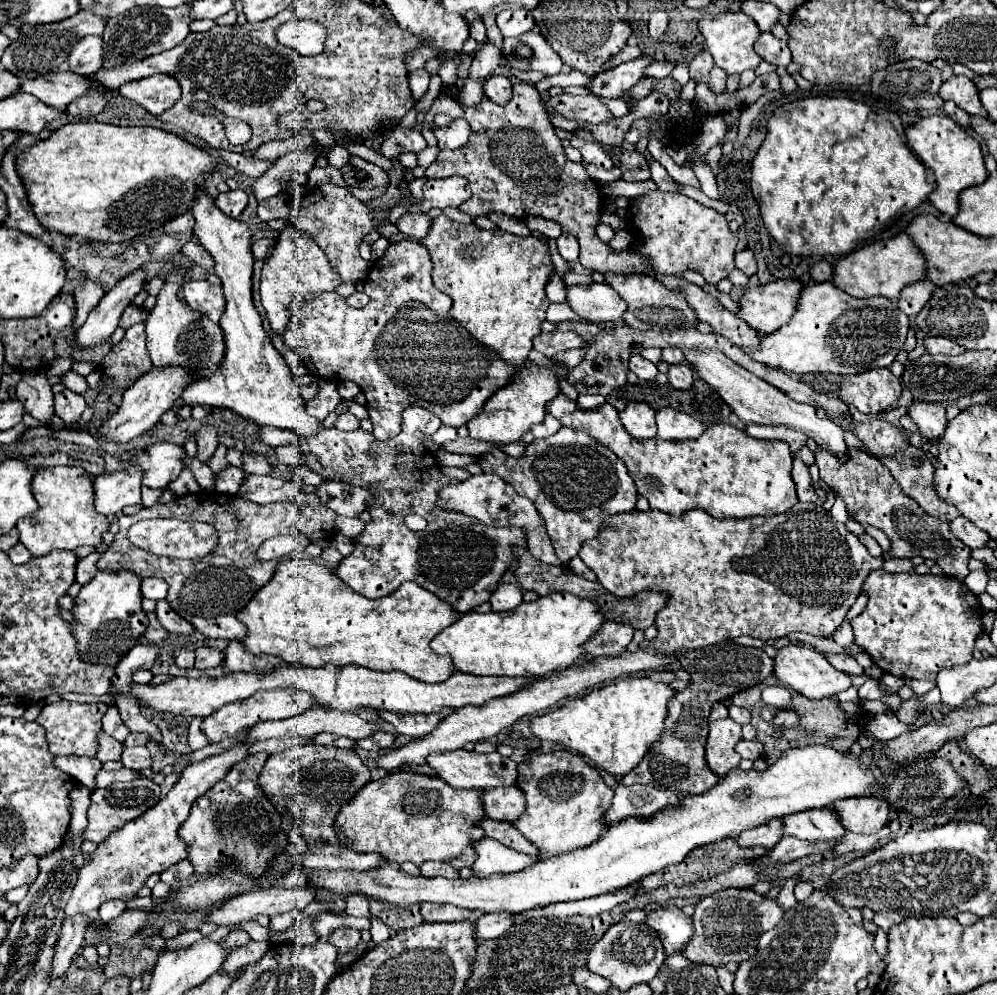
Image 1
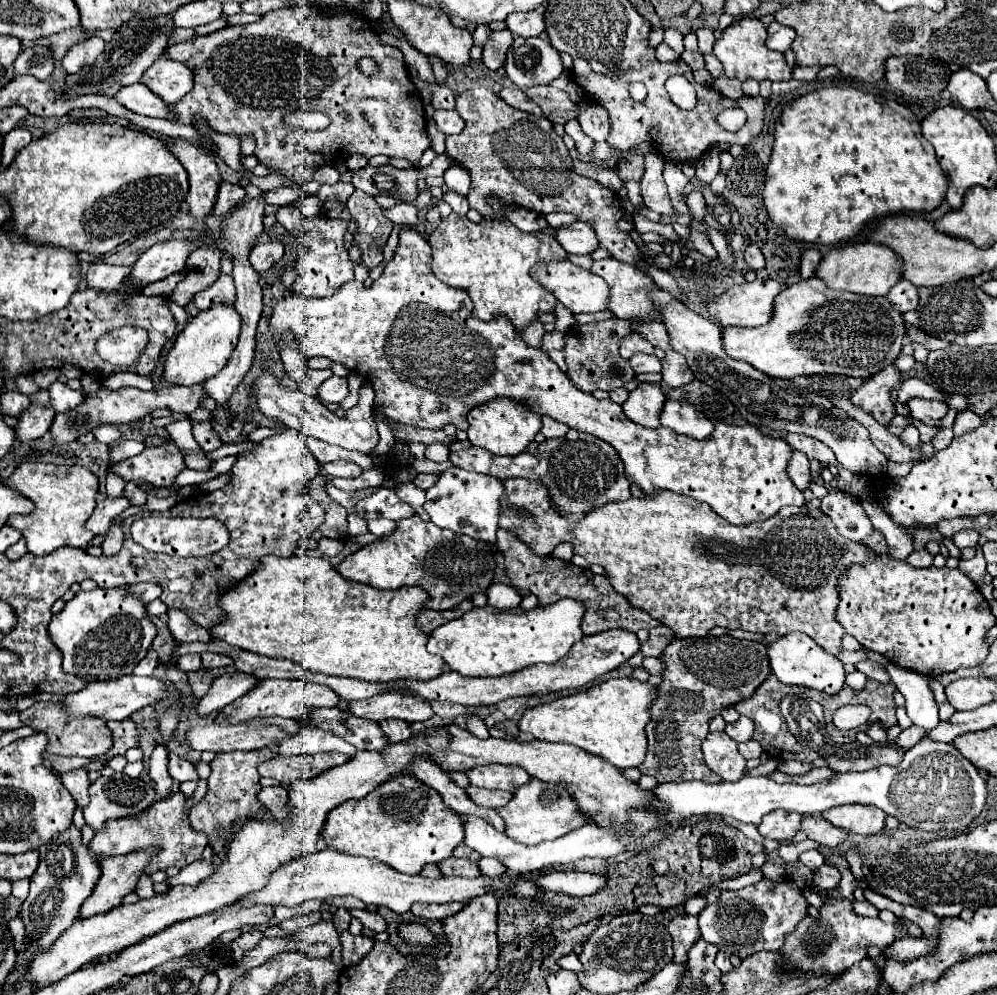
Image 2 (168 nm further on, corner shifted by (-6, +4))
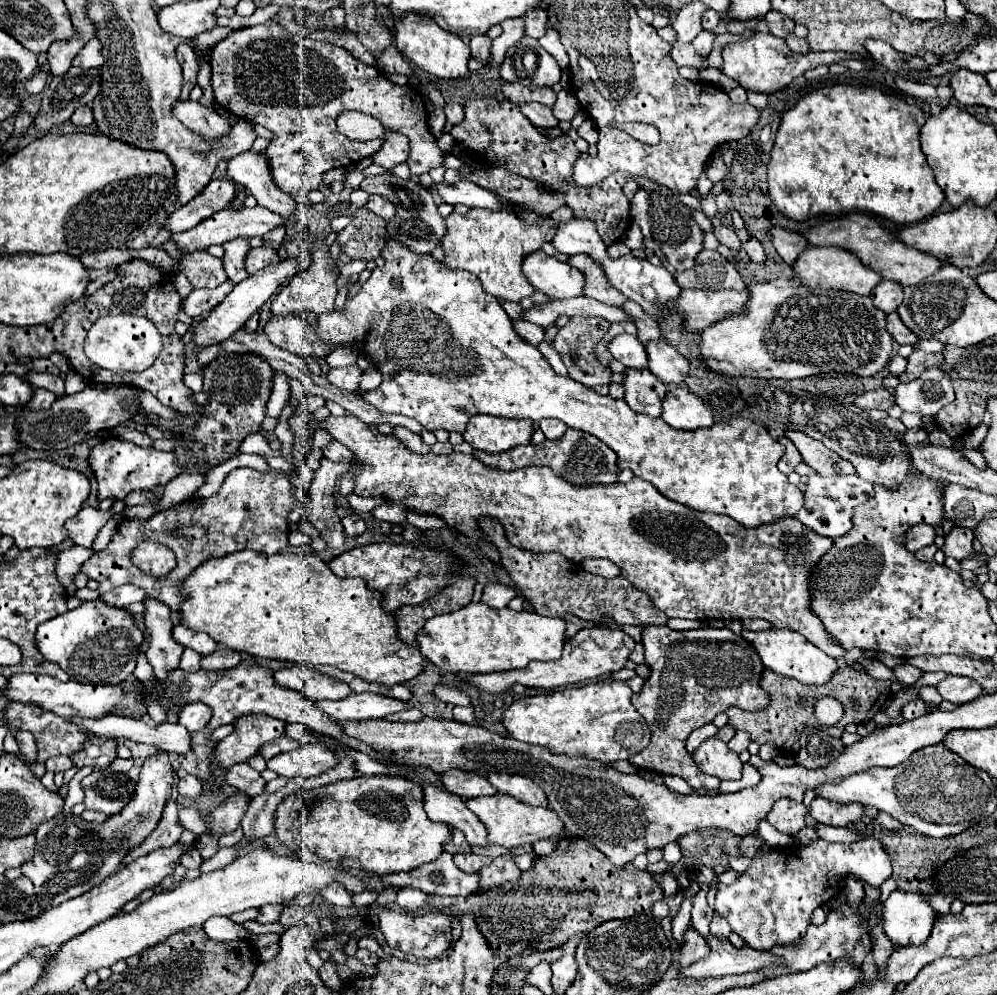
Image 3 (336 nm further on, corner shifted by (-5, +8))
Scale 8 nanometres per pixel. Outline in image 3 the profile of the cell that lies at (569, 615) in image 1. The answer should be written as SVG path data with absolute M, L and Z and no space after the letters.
M489 583L483 589L483 603L469 603L455 613L429 619L417 633L421 655L441 671L473 675L519 669L535 659L559 659L565 645L565 621L559 617L543 617L529 611L511 611L507 603L513 597L515 591L511 587L501 583Z

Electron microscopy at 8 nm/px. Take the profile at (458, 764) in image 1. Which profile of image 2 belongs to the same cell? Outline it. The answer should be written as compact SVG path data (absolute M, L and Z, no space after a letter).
M484 765L466 771L470 785L484 789L504 789L514 793L520 785L528 781L528 773L522 767L514 765Z

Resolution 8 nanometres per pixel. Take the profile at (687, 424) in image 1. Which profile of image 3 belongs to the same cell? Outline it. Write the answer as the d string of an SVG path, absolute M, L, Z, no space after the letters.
M687 387L671 389L665 395L661 417L673 429L685 429L685 431L711 427L715 423L705 403L695 393L691 393Z

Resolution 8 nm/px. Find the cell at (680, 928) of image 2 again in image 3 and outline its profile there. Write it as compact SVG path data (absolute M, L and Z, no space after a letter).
M687 929L685 935L685 945L681 947L681 967L689 967L699 959L705 959L709 955L709 945L707 941L693 929Z

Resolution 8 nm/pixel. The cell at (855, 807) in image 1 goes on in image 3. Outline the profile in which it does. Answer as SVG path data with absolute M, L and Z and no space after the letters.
M815 797L811 801L809 815L813 817L815 823L835 825L835 827L847 827L851 823L861 821L861 817L863 817L863 805L857 805L857 803L841 805L841 803L835 803L835 801L827 801L823 797Z

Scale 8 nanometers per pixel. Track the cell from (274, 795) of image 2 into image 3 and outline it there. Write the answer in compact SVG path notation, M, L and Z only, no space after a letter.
M237 763L229 769L225 769L223 779L229 787L235 787L251 797L263 793L263 789L265 789L265 779L261 777L261 773L255 771L253 767L249 767L247 763Z

